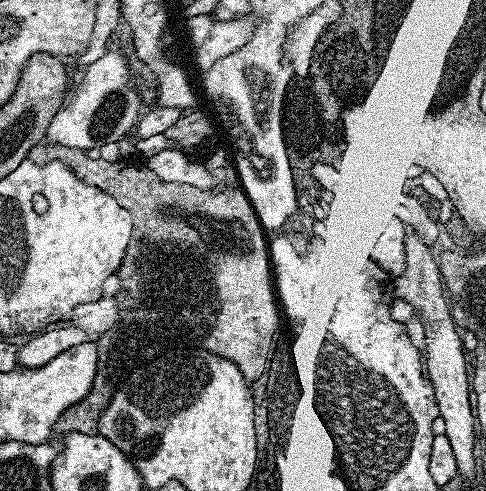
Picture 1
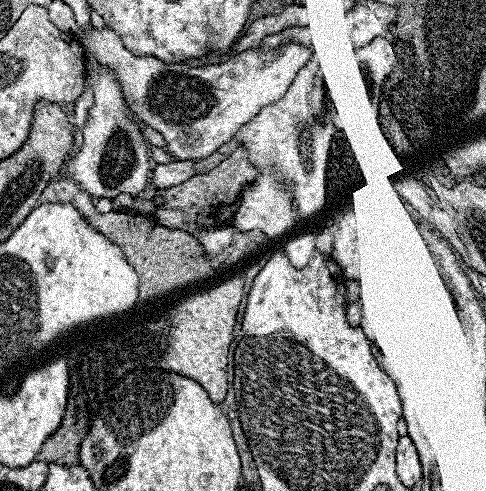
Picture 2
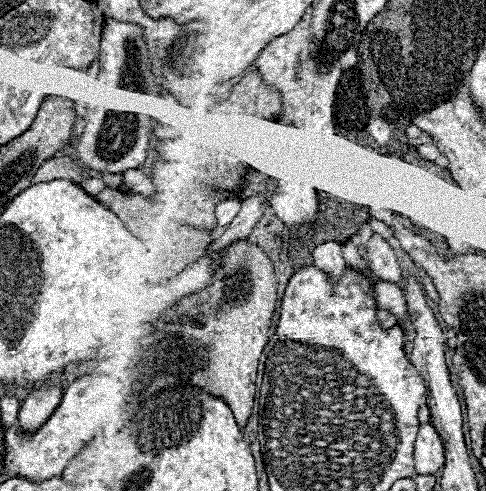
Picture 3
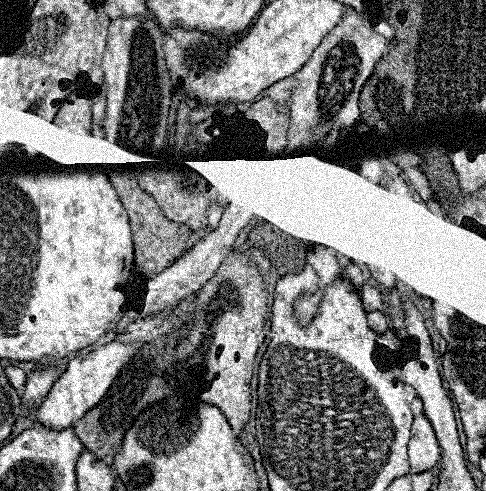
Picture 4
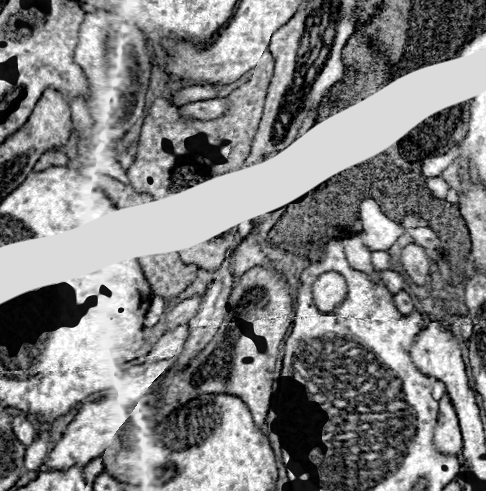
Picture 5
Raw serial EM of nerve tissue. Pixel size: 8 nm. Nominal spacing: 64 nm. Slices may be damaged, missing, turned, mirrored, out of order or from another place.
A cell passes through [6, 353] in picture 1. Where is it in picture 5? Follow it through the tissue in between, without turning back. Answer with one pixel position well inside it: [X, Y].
[24, 431]

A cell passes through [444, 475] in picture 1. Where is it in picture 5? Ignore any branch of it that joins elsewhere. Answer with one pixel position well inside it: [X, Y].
[447, 437]

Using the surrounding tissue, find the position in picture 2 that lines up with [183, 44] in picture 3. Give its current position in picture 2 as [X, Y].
[170, 88]

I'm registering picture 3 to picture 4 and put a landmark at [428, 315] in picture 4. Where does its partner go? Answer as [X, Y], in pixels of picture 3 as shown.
[437, 310]

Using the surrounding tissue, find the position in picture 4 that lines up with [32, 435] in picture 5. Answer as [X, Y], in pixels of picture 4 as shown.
[28, 387]

